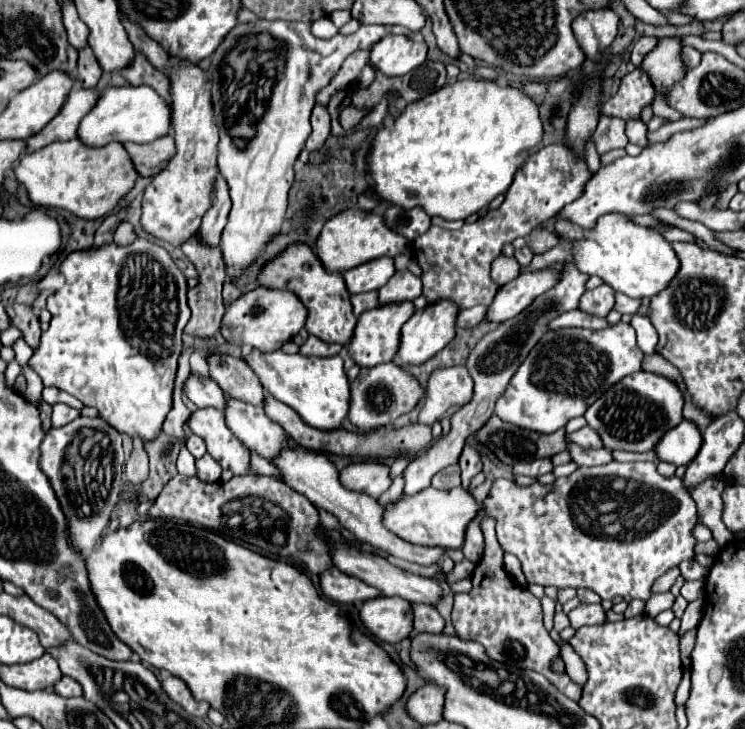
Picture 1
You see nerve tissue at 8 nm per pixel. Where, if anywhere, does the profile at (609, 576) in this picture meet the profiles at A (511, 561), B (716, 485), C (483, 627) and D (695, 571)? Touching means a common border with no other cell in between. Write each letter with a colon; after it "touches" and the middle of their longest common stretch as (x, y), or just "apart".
A: touches (520, 563)
B: touches (695, 504)
C: touches (496, 532)
D: touches (684, 560)

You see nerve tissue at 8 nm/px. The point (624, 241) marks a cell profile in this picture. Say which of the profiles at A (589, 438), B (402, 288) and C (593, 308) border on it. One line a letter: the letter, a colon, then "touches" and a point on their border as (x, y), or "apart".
A: apart
B: apart
C: touches (609, 286)

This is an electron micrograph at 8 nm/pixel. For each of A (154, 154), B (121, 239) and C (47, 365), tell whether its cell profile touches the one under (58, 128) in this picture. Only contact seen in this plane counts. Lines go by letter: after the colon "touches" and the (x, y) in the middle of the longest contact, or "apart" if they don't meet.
A: apart
B: apart
C: apart

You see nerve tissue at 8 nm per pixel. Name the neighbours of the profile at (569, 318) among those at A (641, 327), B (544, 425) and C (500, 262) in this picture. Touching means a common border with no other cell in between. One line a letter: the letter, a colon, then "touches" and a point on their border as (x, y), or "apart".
A: apart
B: touches (578, 327)
C: apart

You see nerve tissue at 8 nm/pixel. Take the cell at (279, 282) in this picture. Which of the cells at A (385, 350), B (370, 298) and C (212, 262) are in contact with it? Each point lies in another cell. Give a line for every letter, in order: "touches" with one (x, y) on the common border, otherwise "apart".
A: touches (353, 332)
B: touches (352, 307)
C: apart

